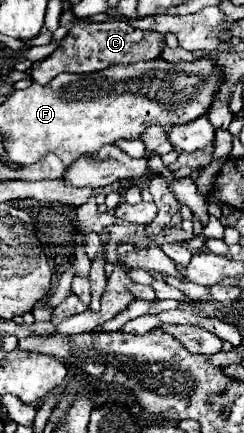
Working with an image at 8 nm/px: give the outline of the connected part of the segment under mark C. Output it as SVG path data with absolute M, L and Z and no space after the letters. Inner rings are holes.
M76 23L60 41L58 49L32 65L32 79L36 83L50 83L60 73L94 73L112 65L132 65L160 55L162 35L154 31L140 31L128 23Z

